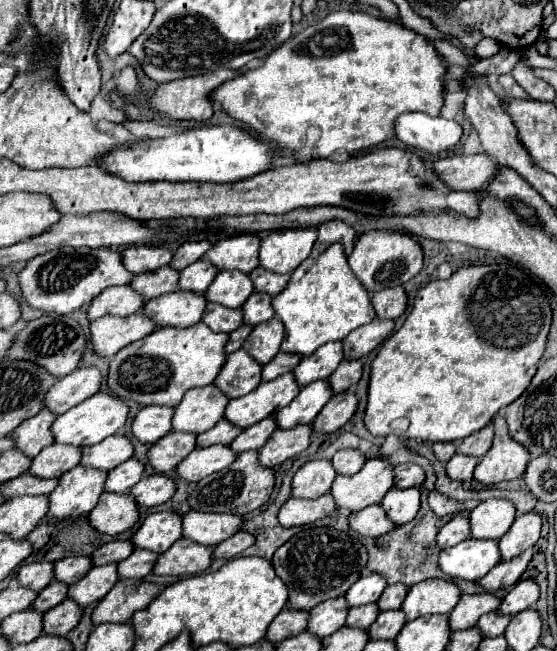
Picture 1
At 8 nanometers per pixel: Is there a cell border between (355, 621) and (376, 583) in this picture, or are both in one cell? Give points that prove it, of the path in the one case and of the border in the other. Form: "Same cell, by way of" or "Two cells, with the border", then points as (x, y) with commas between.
Two cells, with the border (351, 607), (365, 606), (366, 604), (377, 602)

